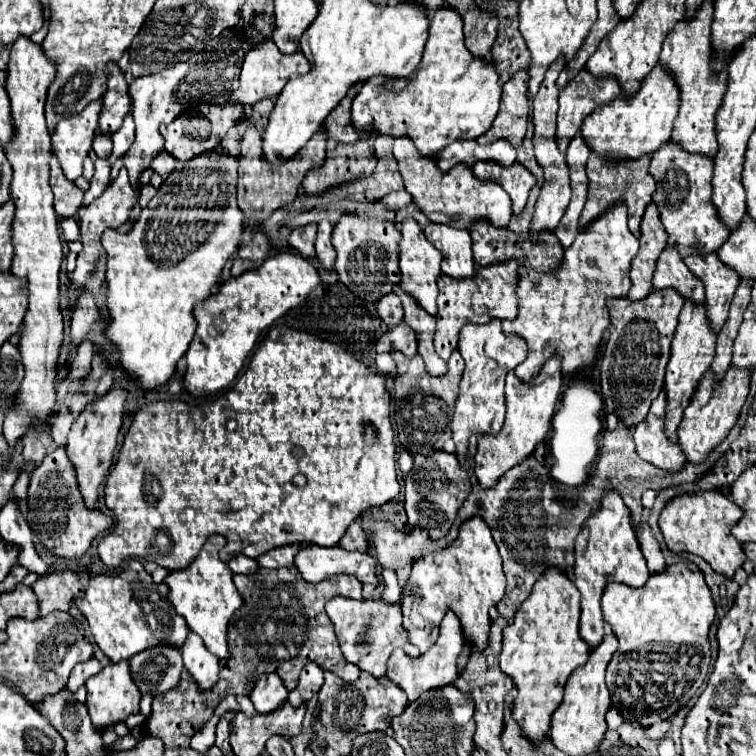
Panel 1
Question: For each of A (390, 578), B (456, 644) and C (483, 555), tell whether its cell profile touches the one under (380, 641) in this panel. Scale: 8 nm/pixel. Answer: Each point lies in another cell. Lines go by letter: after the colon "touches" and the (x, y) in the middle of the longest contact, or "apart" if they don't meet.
A: touches (390, 601)
B: touches (392, 653)
C: touches (408, 637)

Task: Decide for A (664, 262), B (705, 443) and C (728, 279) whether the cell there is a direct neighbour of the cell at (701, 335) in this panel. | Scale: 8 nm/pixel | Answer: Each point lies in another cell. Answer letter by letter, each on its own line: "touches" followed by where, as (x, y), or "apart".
A: touches (693, 300)
B: touches (688, 404)
C: touches (708, 319)

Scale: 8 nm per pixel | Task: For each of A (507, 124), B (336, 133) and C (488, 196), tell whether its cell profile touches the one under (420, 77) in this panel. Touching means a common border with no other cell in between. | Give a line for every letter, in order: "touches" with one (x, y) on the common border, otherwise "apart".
A: touches (496, 113)
B: touches (351, 111)
C: touches (415, 145)

